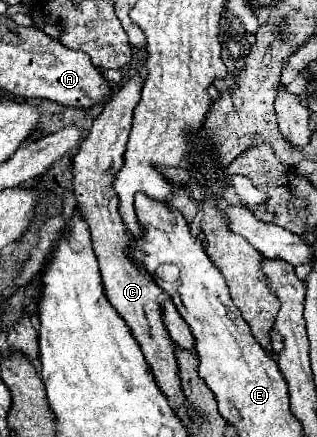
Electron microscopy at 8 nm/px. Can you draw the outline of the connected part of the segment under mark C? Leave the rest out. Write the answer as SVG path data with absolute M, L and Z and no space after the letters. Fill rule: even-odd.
M130 78L118 94L114 94L106 104L102 114L94 120L90 134L80 144L80 152L74 156L74 196L78 202L78 210L86 218L90 232L92 232L92 244L94 252L100 262L102 282L106 296L110 304L118 310L118 314L126 320L130 326L134 338L138 340L146 362L150 364L150 370L154 374L154 380L162 394L166 396L170 408L176 412L184 406L184 392L180 384L178 374L178 362L176 362L176 348L170 340L170 334L166 332L166 326L162 324L162 308L160 308L160 296L162 290L146 276L146 272L138 270L136 264L130 264L126 258L126 244L130 244L130 232L126 230L120 212L118 212L118 196L112 188L116 174L120 172L124 164L124 152L128 144L128 134L132 128L132 110L136 108L140 100L144 78Z

